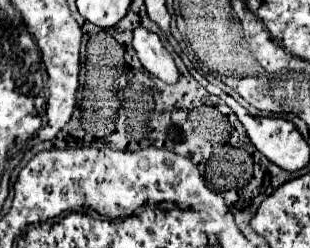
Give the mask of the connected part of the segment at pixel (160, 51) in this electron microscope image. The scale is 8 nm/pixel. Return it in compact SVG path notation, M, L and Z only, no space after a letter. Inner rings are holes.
M135 28L133 30L133 48L143 64L145 70L149 70L153 76L159 80L173 84L179 78L179 70L173 62L173 56L169 50L163 46L157 34L145 30L145 28Z

